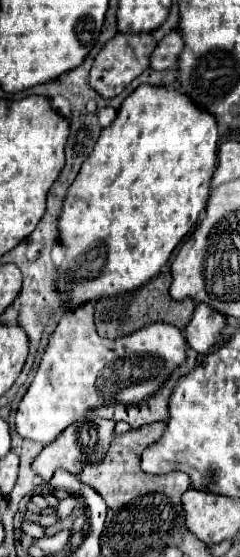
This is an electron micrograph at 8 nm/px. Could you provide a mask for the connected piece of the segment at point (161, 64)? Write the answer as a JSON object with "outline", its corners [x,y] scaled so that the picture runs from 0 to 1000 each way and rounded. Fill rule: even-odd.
{"outline":[[[721,52],[679,66],[679,74],[654,81],[654,88],[629,99],[629,120],[671,127],[671,124],[721,124],[738,117],[738,99],[763,92],[771,77],[754,70],[754,56]]]}

